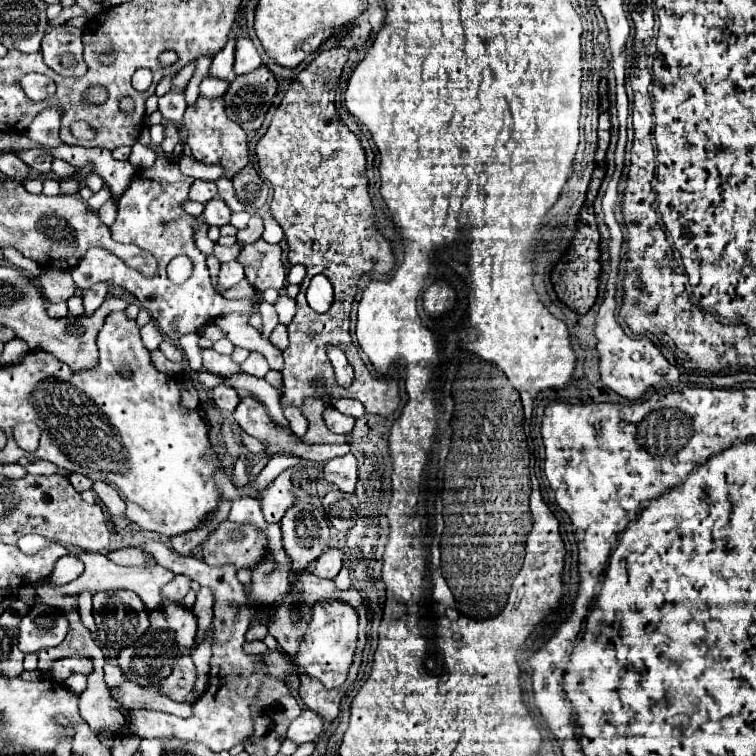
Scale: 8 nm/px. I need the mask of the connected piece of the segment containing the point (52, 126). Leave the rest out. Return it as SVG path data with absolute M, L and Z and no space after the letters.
M47 106L29 126L27 130L27 136L33 140L33 142L39 142L43 146L49 146L49 148L57 148L61 146L61 140L59 140L59 128L61 128L61 108L59 106Z

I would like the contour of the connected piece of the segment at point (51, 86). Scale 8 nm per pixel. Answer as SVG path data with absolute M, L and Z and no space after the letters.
M27 74L21 78L21 88L31 100L45 100L55 94L55 82L43 74Z

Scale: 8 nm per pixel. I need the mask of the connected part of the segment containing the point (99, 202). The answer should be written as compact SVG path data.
M103 186L97 194L93 194L93 196L87 200L87 204L89 204L89 208L91 208L93 212L99 212L99 208L101 208L109 198L111 198L111 190L109 190L107 186Z

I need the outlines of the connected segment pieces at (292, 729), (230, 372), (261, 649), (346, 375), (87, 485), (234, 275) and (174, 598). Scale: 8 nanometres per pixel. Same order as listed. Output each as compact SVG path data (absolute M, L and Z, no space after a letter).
M305 710L305 712L307 712L307 716L303 714L301 718L296 718L287 731L287 739L293 740L295 744L313 742L313 740L319 738L319 734L323 730L323 720L311 710Z
M213 348L203 350L201 356L203 356L203 368L205 368L207 372L217 374L217 376L225 376L225 378L229 378L229 376L235 376L235 374L241 372L239 364L235 364L229 356L217 354Z
M245 642L243 652L249 656L255 656L255 658L261 658L263 654L267 654L267 646L263 642Z
M329 346L329 348L327 348L327 354L329 354L329 360L333 362L337 382L339 382L341 386L349 386L351 380L353 380L353 368L349 366L345 354L343 354L339 348L335 348L335 346Z
M70 473L69 481L79 493L92 489L93 481L82 474Z
M237 260L225 262L225 264L221 264L221 272L219 272L219 276L217 276L217 280L219 280L219 290L227 290L229 286L235 286L235 284L241 282L243 278L245 278L243 266L241 266Z
M175 576L169 584L165 584L163 588L161 588L161 596L163 598L167 598L169 602L175 602L175 604L179 604L183 598L185 598L185 594L189 592L189 578L187 576Z

